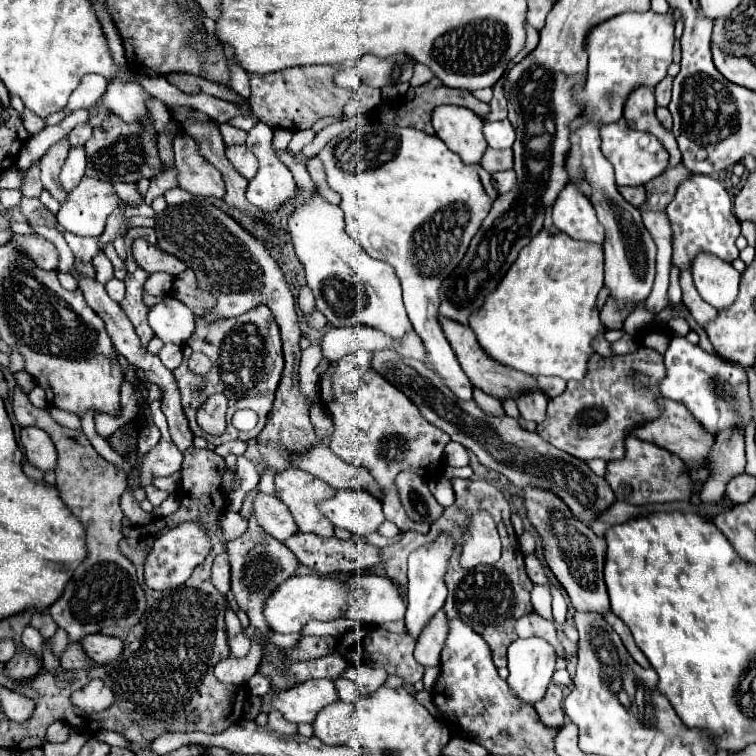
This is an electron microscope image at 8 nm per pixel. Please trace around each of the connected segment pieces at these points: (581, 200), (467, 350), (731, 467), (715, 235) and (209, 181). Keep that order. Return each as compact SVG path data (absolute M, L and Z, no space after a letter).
M568 183L554 207L552 207L552 217L554 217L554 227L564 231L566 235L582 241L592 241L592 243L602 243L604 241L604 227L596 219L596 211L582 195L582 189L576 183Z
M440 317L440 325L442 325L442 331L450 343L450 347L454 349L458 361L460 361L460 367L462 371L468 375L468 379L472 381L474 387L482 389L484 393L492 395L492 397L498 397L498 399L508 399L514 395L518 395L518 391L540 391L540 387L536 385L536 379L532 375L526 375L526 373L520 373L512 367L506 367L502 363L498 363L496 359L492 359L486 351L482 351L474 331L462 323L456 323L452 319L446 319L446 317Z
M722 431L708 455L710 477L700 489L700 499L720 499L728 481L744 473L744 467L744 431Z
M692 175L684 179L678 189L676 197L666 209L672 233L674 233L674 255L672 263L676 263L680 269L690 267L690 259L698 251L714 253L720 259L734 261L738 259L738 249L734 245L736 237L740 235L740 221L732 213L732 201L728 197L728 191L722 187L720 181L708 175Z
M188 137L174 139L174 169L178 171L178 185L198 197L224 197L224 181L220 171L206 161L200 145Z

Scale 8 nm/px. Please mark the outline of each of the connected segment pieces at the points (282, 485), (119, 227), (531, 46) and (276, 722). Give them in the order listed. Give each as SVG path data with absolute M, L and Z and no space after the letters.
M296 468L276 473L276 497L290 509L298 531L320 537L334 537L334 525L318 511L318 499L330 495L332 487L322 479Z
M120 203L120 207L110 215L110 219L108 219L108 223L106 223L106 231L104 231L104 235L100 237L100 249L104 249L106 243L114 241L116 235L124 235L124 233L128 231L128 227L124 225L124 215L122 215L122 209L124 209L124 207L126 207L126 205Z
M526 25L526 29L528 29L528 37L526 37L526 47L524 47L524 51L522 51L520 55L516 55L516 59L514 59L514 61L518 61L518 59L526 57L528 53L532 53L532 51L536 49L536 45L538 45L538 39L540 39L538 31L534 31L534 27L530 27L530 25Z
M278 711L268 713L268 727L274 729L278 735L296 735L298 733L298 725L286 721Z

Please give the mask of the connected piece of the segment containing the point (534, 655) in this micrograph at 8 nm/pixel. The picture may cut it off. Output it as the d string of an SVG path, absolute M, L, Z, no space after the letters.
M542 637L516 639L508 647L508 685L522 703L536 703L546 693L556 663L554 647Z

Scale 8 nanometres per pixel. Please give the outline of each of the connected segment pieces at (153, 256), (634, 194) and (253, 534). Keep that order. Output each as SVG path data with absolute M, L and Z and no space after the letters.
M134 239L132 243L132 255L136 259L136 263L148 271L148 273L156 273L156 271L166 271L170 275L178 275L186 269L186 263L180 261L178 257L162 251L156 245L146 243L144 239Z
M618 187L618 191L634 207L640 207L640 203L644 201L644 187Z
M254 491L244 499L244 505L240 509L242 519L248 521L248 529L238 539L232 539L226 543L226 553L230 557L232 593L240 605L240 609L244 609L250 617L250 627L244 633L250 639L254 639L256 631L268 633L266 621L262 619L262 599L266 599L266 595L270 595L270 591L274 587L278 587L278 583L282 583L286 577L292 577L296 573L298 561L292 557L292 553L288 551L286 545L282 545L278 539L274 539L272 535L262 531L262 527L258 527L254 515L250 511L250 499L254 499Z

